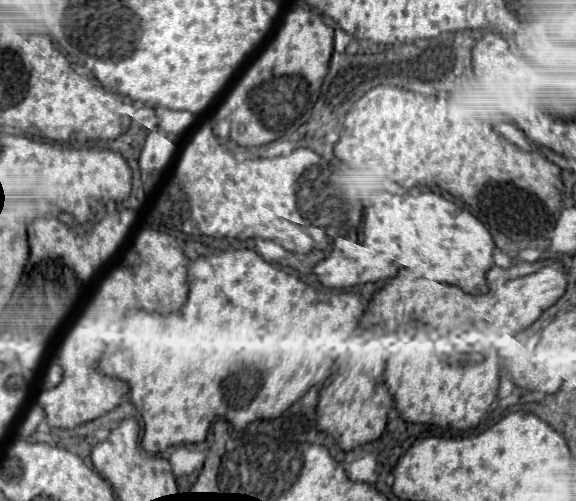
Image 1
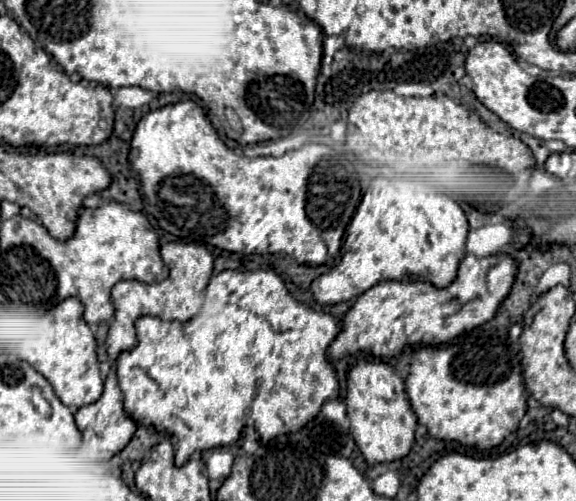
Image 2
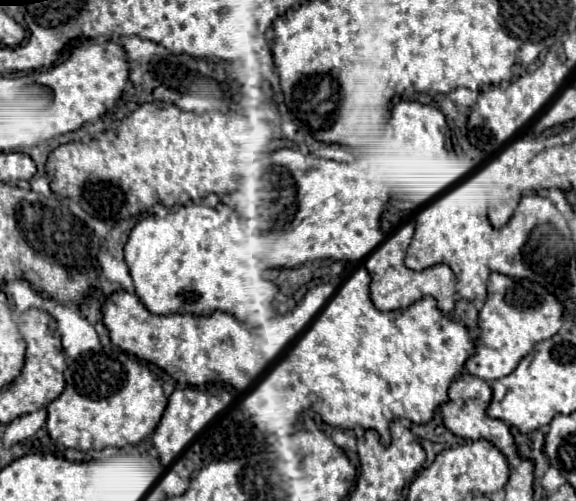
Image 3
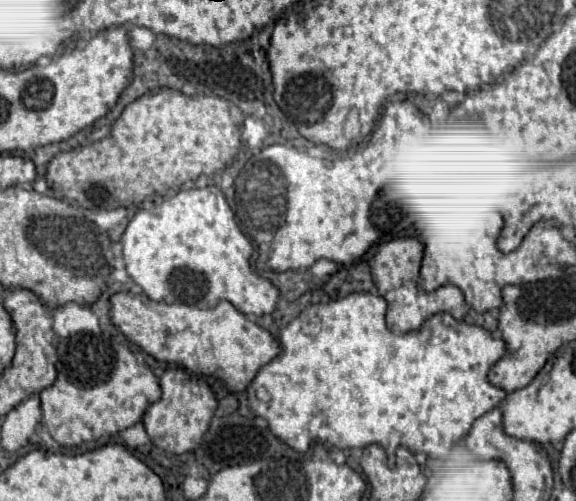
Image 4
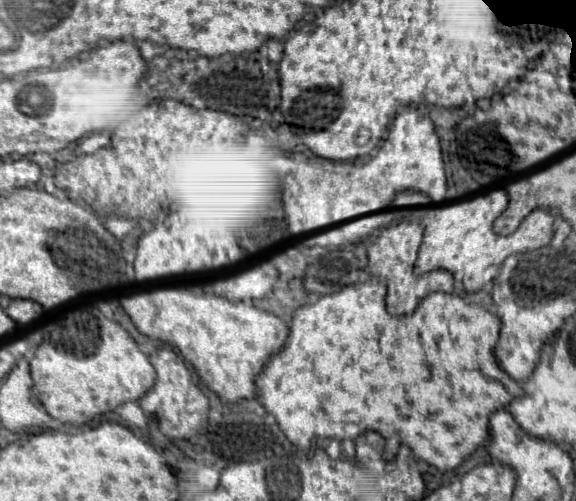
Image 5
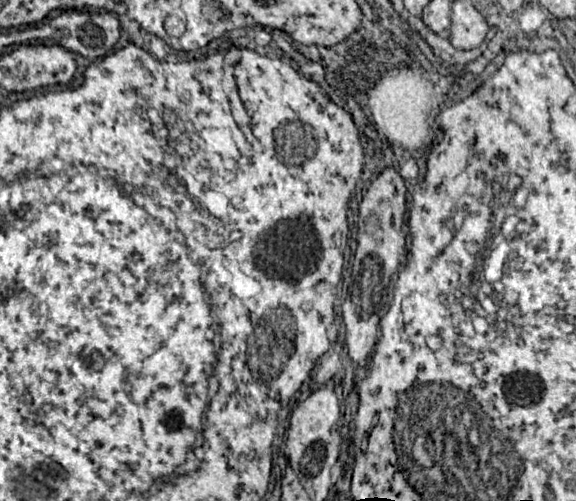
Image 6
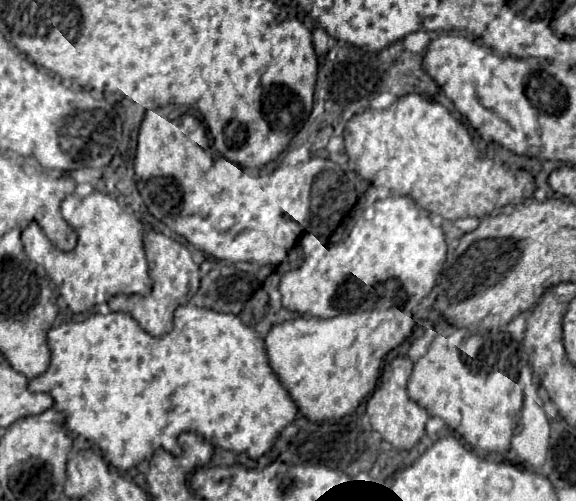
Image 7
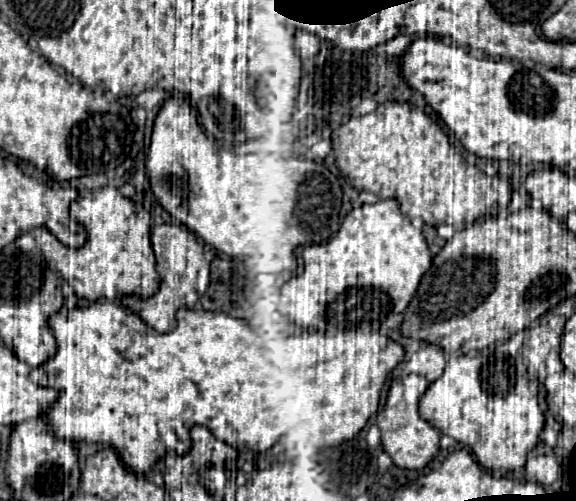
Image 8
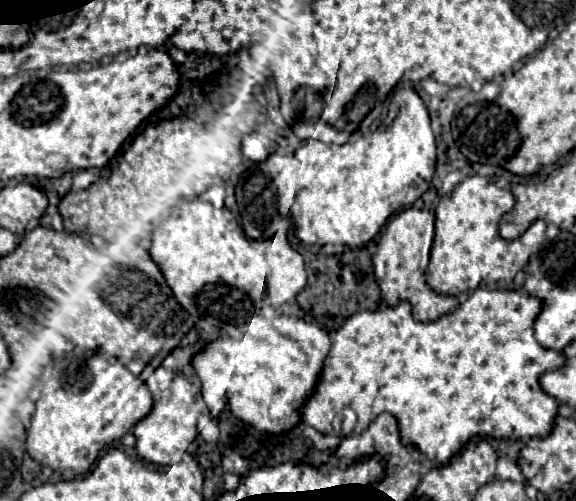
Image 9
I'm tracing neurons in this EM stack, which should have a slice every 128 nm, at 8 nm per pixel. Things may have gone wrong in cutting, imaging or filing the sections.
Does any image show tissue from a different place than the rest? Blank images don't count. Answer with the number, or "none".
6

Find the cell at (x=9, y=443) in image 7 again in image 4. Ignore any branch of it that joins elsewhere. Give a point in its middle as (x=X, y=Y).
(x=531, y=469)

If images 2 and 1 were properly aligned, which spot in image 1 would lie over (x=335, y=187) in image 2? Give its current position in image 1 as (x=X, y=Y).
(x=329, y=195)

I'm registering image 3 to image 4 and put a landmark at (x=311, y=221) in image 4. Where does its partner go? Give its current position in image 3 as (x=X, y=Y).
(x=320, y=222)

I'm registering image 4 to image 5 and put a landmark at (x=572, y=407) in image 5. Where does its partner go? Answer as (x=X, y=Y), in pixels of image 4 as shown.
(x=565, y=407)

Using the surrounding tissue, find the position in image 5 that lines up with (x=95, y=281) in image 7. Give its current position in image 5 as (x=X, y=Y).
(x=465, y=262)

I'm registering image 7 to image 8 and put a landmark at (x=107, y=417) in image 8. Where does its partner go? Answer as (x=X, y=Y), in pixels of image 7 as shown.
(x=93, y=418)

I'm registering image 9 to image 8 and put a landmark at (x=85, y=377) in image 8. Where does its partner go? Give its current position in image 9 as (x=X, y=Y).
(x=499, y=366)

